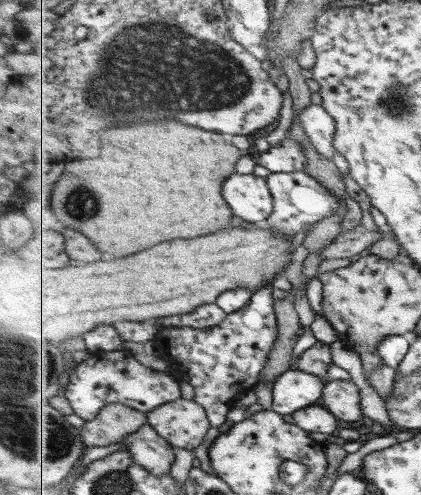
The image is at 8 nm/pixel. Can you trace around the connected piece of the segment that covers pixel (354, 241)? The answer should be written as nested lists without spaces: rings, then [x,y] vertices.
[[[347,231],[346,233],[341,233],[335,240],[328,244],[322,250],[322,258],[331,260],[332,258],[351,258],[359,252],[365,252],[365,250],[370,250],[370,246],[381,240],[383,234],[381,232],[361,232]]]

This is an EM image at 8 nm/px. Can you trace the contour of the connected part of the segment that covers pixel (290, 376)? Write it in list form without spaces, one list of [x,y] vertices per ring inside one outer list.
[[[299,368],[287,370],[273,384],[272,409],[279,414],[295,414],[302,408],[320,403],[326,384],[323,384],[320,376],[305,372]]]

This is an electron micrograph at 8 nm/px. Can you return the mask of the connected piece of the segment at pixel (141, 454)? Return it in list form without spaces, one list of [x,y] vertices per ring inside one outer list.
[[[149,424],[141,427],[121,442],[135,463],[145,467],[149,473],[167,475],[172,473],[171,468],[175,463],[175,447],[169,441],[163,439]]]

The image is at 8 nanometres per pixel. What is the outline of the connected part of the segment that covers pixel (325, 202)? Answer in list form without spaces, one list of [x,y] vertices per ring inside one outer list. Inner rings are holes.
[[[305,171],[299,172],[271,172],[266,179],[271,194],[274,198],[274,209],[268,218],[268,226],[279,235],[293,237],[301,230],[309,230],[307,237],[313,227],[324,218],[333,216],[340,210],[342,204],[333,191],[330,191],[321,184],[321,181],[314,179]]]

